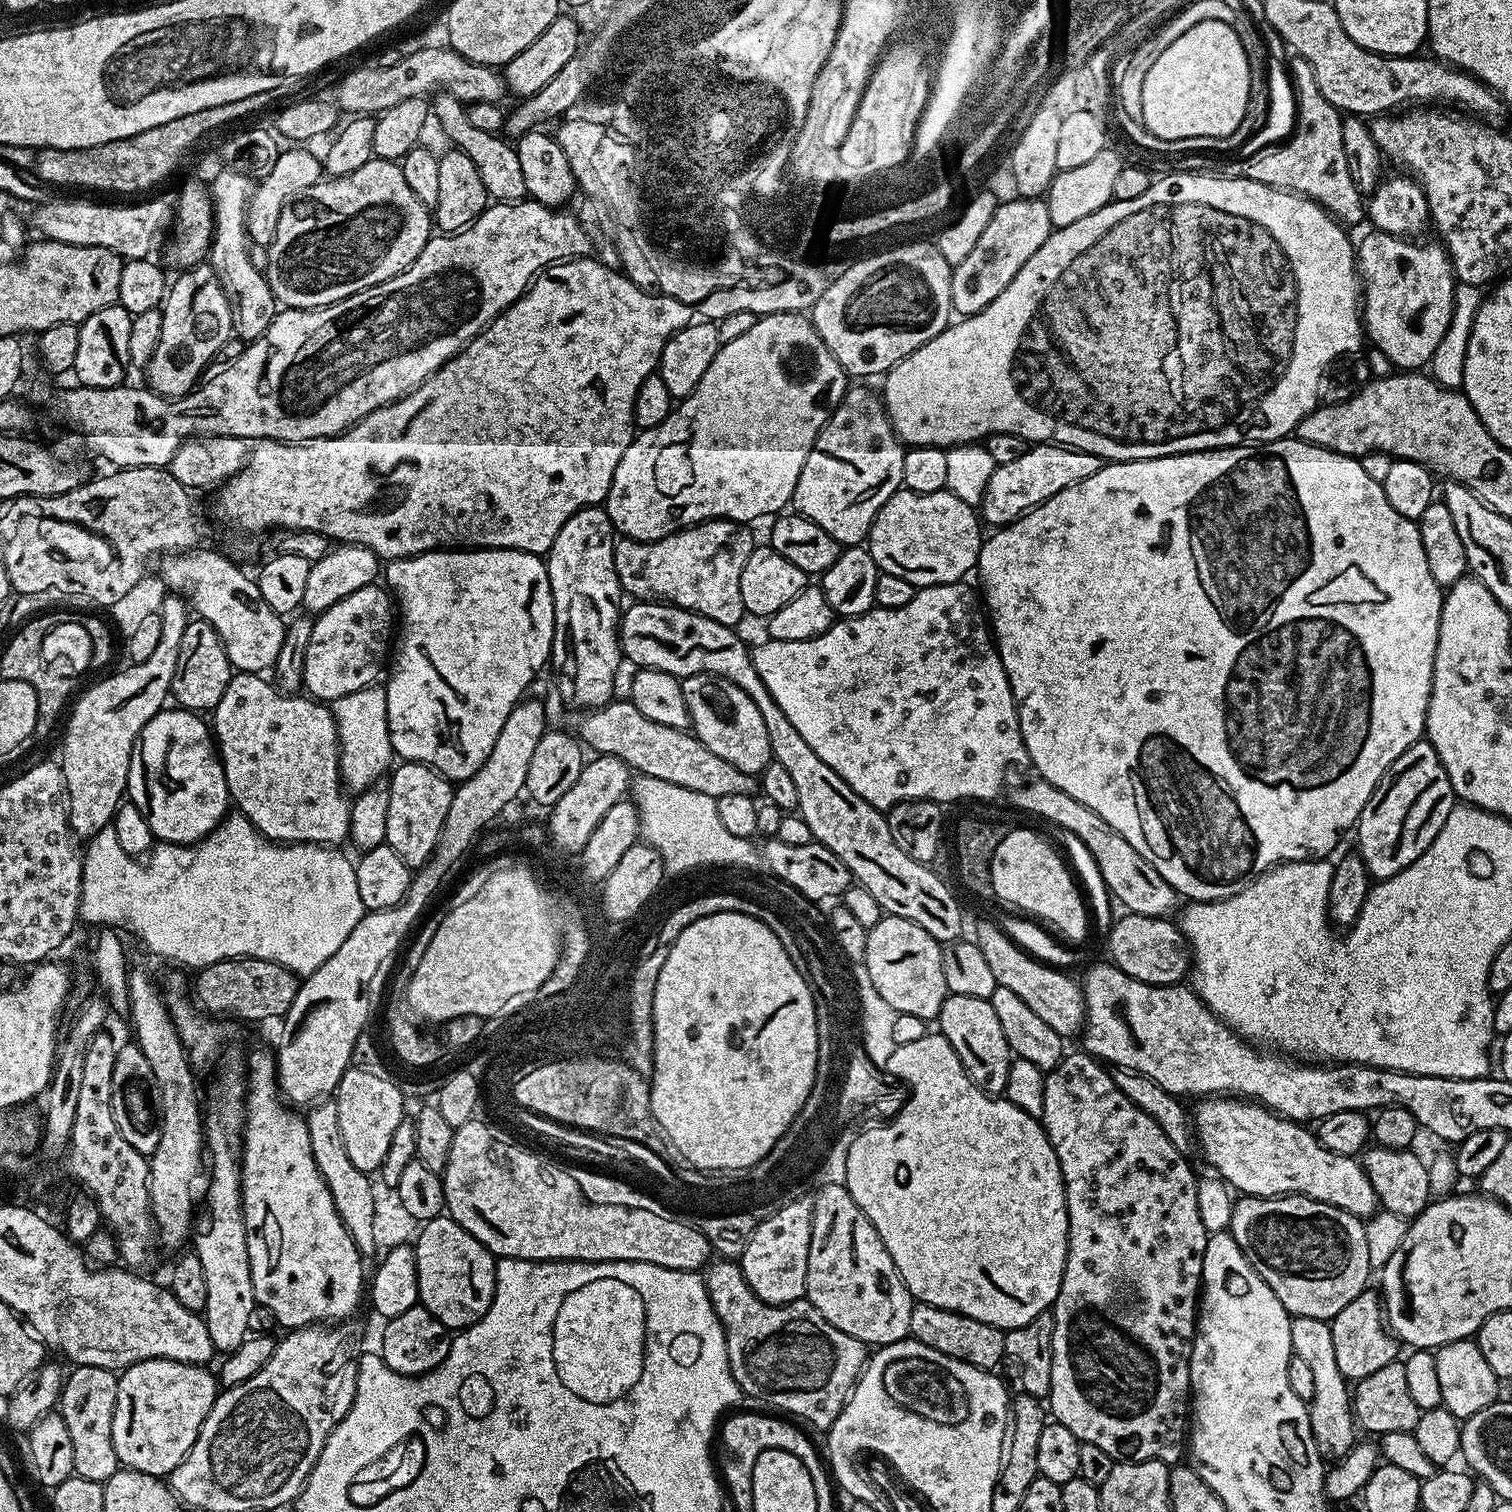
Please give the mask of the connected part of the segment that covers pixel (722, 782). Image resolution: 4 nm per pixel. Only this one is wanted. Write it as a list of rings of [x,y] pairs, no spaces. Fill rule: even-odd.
[[[612,700],[601,708],[587,709],[579,716],[579,739],[599,755],[616,756],[639,775],[658,778],[707,797],[723,795],[755,795],[759,791],[759,779],[749,772],[731,766],[724,758],[702,746],[689,731],[653,722],[630,700]],[[591,747],[591,748],[590,748]]]

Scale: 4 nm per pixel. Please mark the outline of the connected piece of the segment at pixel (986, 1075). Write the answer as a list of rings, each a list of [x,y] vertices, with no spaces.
[[[950,994],[942,1002],[939,1024],[939,1035],[945,1036],[950,1046],[954,1046],[968,1077],[988,1095],[999,1097],[1006,1086],[1006,1074],[1010,1074],[1010,1062],[1014,1057],[1006,1042],[1006,1034],[1002,1034],[998,1014],[994,1014],[992,1001],[970,998],[966,994]]]

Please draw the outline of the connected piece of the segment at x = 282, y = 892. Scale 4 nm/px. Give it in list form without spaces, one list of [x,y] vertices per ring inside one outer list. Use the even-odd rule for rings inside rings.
[[[228,814],[219,825],[204,839],[193,844],[157,843],[152,851],[147,853],[146,859],[141,862],[137,857],[126,854],[122,846],[118,846],[118,838],[111,826],[103,828],[96,836],[87,841],[83,849],[84,865],[82,866],[82,890],[80,891],[79,919],[95,926],[120,926],[125,920],[128,928],[153,952],[164,960],[173,960],[176,964],[185,964],[191,970],[205,968],[219,960],[239,960],[241,956],[253,956],[270,962],[278,962],[303,978],[309,976],[342,942],[350,935],[350,930],[358,926],[366,911],[362,898],[358,896],[358,878],[356,877],[355,863],[340,853],[341,849],[326,844],[301,844],[299,842],[277,842],[267,840],[254,825],[244,816]]]

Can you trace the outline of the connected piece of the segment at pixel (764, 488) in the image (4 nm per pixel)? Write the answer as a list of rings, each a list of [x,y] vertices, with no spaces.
[[[783,312],[759,317],[754,326],[746,330],[746,334],[734,338],[734,342],[721,344],[714,362],[710,362],[706,374],[702,374],[702,382],[698,382],[691,394],[683,397],[673,407],[668,417],[658,422],[658,426],[637,431],[633,435],[630,446],[626,446],[626,454],[622,454],[622,462],[618,462],[614,470],[614,478],[608,491],[606,507],[613,529],[629,540],[657,540],[681,532],[684,528],[693,528],[707,520],[735,520],[737,524],[747,525],[752,522],[748,520],[760,520],[763,516],[772,518],[783,513],[787,509],[784,507],[792,504],[792,495],[798,486],[798,474],[802,474],[802,466],[806,466],[806,458],[811,454],[818,434],[824,429],[825,422],[831,418],[832,411],[838,407],[849,387],[848,373],[834,358],[834,354],[830,354],[826,342],[822,342],[818,330],[807,315]]]

